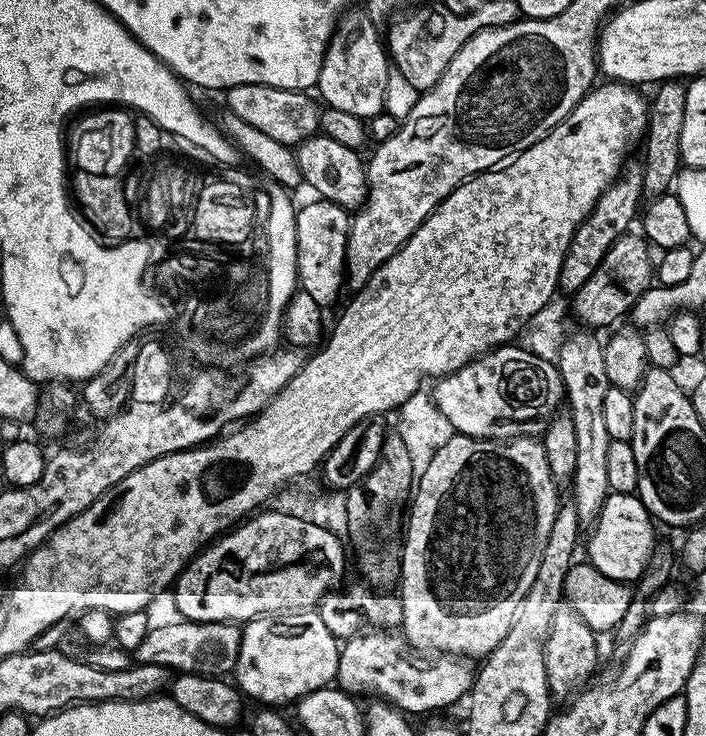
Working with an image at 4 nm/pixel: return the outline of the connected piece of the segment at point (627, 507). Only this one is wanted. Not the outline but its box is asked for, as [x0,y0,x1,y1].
[587,491,658,582]

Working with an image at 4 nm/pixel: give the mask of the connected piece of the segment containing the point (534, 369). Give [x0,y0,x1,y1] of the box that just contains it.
[430,343,565,442]

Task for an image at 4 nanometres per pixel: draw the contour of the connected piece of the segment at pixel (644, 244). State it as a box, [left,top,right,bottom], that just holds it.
[571,230,654,330]

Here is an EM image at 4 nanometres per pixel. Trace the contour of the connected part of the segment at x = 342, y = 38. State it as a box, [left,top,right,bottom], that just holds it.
[318,16,390,122]

